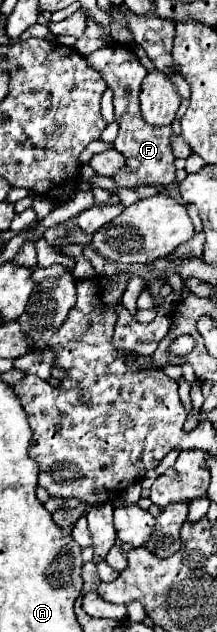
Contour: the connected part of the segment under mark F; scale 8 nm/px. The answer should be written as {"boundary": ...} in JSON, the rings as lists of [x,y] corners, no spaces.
{"boundary":[[[109,43],[87,57],[87,63],[101,73],[107,81],[109,89],[113,91],[113,107],[115,107],[115,121],[119,123],[119,135],[113,147],[125,157],[125,165],[113,175],[117,187],[141,187],[141,185],[169,185],[175,181],[175,157],[171,147],[171,125],[165,127],[151,127],[141,117],[139,109],[139,89],[141,81],[147,75],[145,67],[139,63],[135,51],[121,43]]]}

